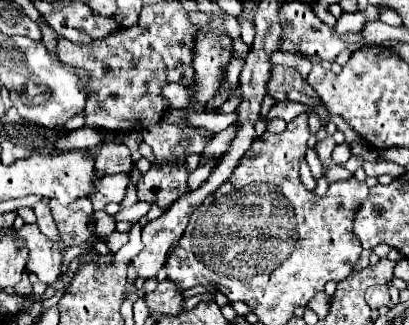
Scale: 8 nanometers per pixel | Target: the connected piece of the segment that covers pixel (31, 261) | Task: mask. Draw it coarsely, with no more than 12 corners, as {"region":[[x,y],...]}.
{"region":[[36,225],[16,237],[28,249],[24,269],[52,285],[66,245],[54,247]]}

